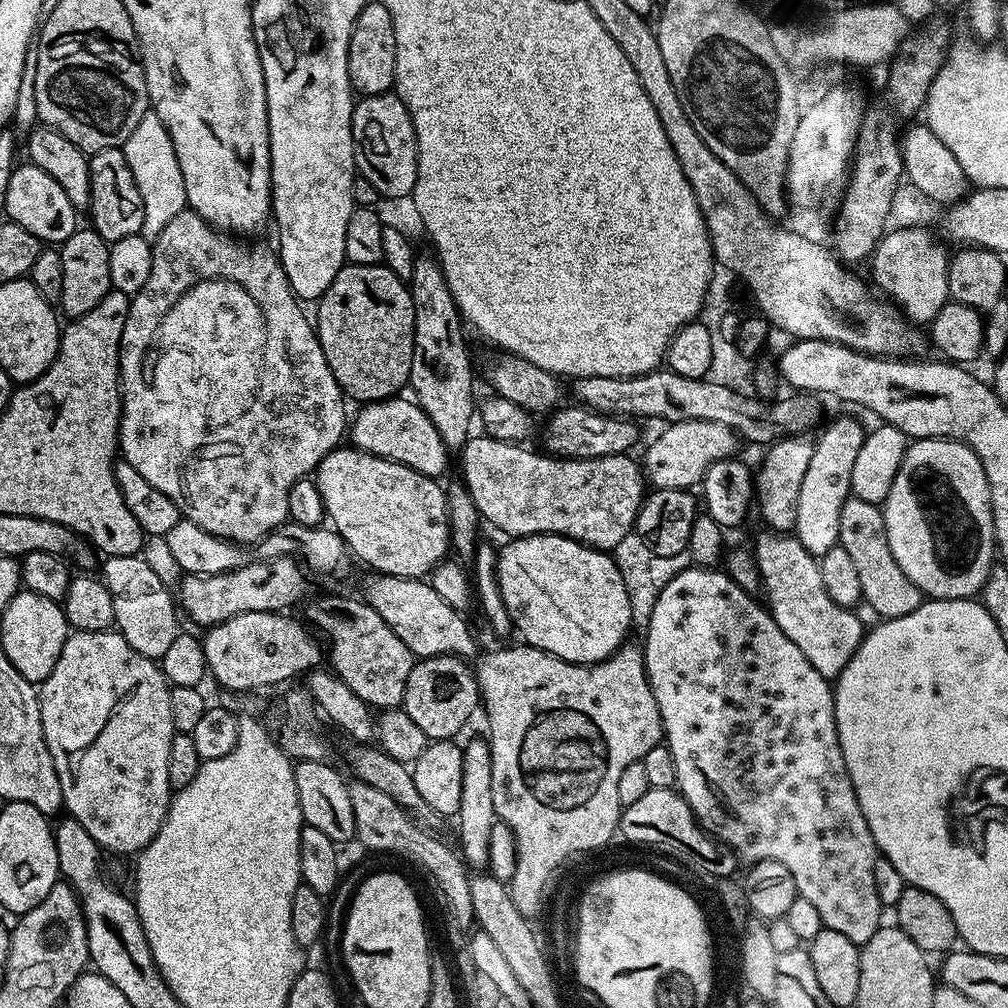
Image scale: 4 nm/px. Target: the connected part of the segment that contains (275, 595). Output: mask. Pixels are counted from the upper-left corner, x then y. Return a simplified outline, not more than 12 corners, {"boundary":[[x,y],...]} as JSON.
{"boundary":[[290,556],[213,576],[185,575],[194,623],[283,613],[305,599]]}

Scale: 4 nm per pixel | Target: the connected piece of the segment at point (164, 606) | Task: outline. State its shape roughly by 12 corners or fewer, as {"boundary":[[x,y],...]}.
{"boundary":[[110,556],[102,576],[117,631],[164,657],[178,608],[142,556]]}

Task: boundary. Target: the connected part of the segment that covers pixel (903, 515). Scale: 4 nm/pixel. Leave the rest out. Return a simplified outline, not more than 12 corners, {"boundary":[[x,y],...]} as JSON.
{"boundary":[[912,440],[884,499],[894,562],[967,600],[998,549],[982,462]]}

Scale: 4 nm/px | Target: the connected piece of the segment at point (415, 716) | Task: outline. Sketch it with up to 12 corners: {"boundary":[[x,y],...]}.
{"boundary":[[458,656],[417,659],[402,709],[429,741],[459,737],[478,712]]}

